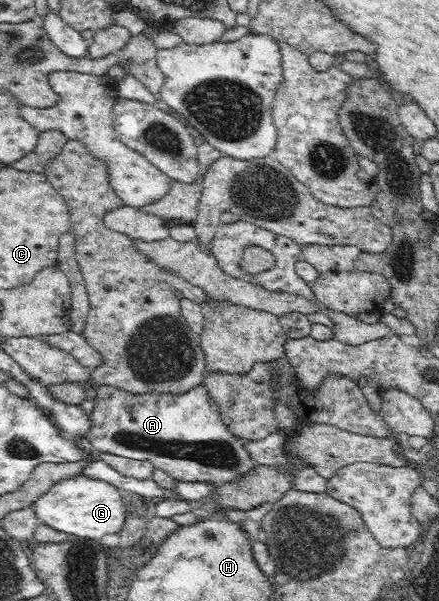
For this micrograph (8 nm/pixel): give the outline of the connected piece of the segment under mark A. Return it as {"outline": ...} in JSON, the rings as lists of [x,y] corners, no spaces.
{"outline":[[[101,385],[93,399],[94,410],[90,415],[87,437],[97,452],[148,461],[155,469],[166,471],[177,482],[207,482],[221,486],[245,476],[257,465],[247,453],[245,441],[231,433],[222,421],[217,404],[205,385],[195,386],[183,394],[133,394],[110,385]]]}

